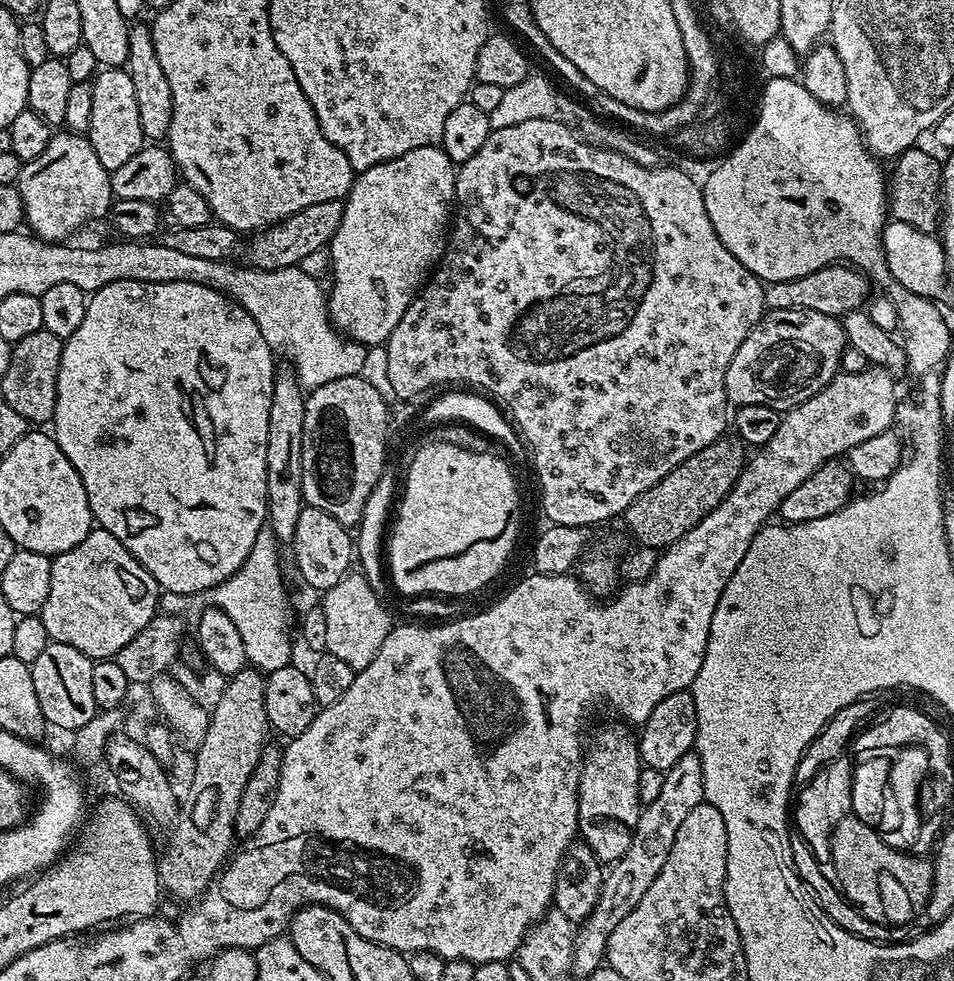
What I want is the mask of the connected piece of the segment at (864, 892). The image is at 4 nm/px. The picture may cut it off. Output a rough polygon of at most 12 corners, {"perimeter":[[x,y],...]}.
{"perimeter":[[845,815],[839,891],[875,924],[923,913],[931,859]]}

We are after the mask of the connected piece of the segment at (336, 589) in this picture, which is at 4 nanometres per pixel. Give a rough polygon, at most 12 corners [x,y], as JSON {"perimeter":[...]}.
{"perimeter":[[356,570],[323,593],[327,655],[357,670],[394,627]]}

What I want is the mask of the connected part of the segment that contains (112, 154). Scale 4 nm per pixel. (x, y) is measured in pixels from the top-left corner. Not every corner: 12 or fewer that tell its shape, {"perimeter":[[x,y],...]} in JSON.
{"perimeter":[[101,67],[88,141],[108,173],[145,147],[134,82]]}

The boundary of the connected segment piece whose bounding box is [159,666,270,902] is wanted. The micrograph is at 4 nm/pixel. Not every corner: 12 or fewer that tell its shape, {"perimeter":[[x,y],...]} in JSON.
{"perimeter":[[227,677],[194,748],[160,882],[203,897],[269,739],[265,683]]}

